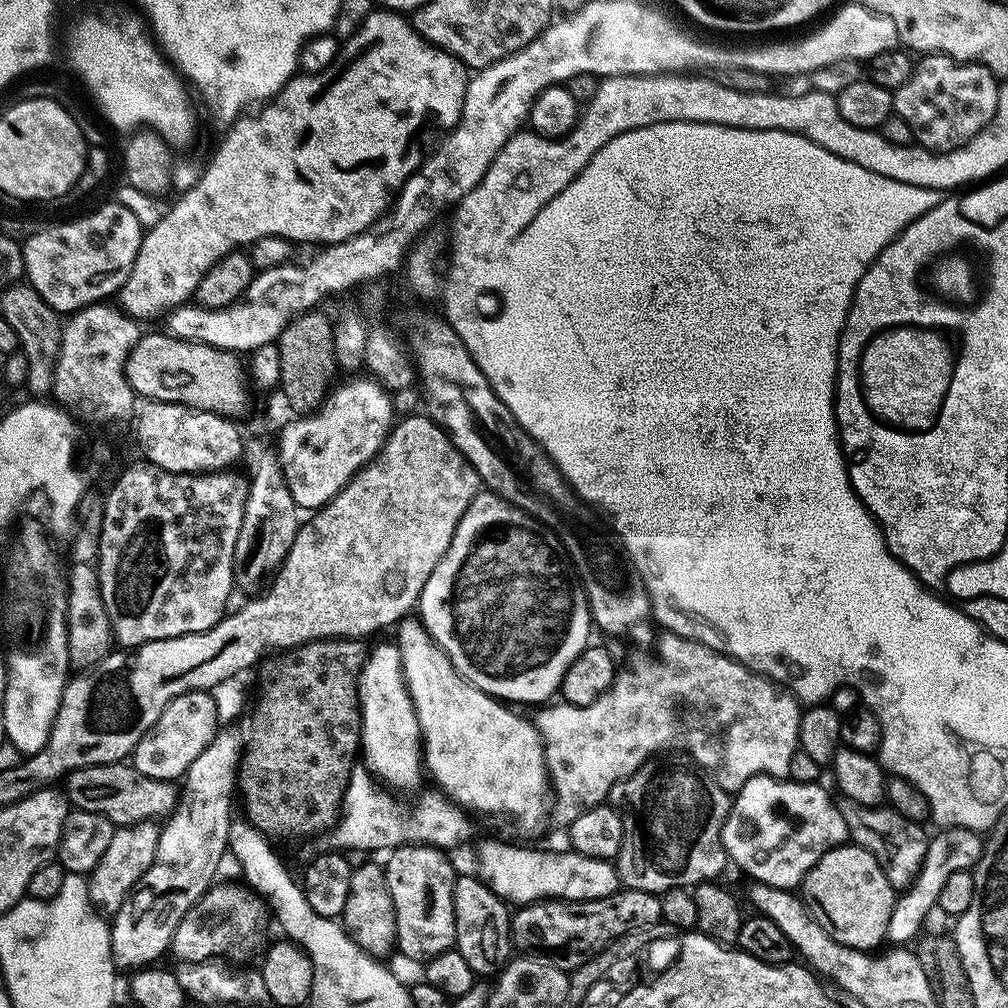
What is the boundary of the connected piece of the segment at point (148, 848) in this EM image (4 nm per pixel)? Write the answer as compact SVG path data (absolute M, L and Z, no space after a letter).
M155 823L131 824L115 829L110 838L110 847L106 854L98 858L98 866L94 866L87 875L88 900L93 908L104 918L115 916L116 911L128 901L132 889L140 883L140 880L150 870L154 862L154 854L158 850L158 838L160 828Z

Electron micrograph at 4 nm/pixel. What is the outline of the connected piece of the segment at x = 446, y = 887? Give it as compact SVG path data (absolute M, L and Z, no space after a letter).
M405 842L399 848L387 853L388 864L383 865L384 877L394 902L396 915L396 948L408 960L427 962L438 954L449 951L456 943L456 919L454 918L454 898L452 897L452 881L454 871L445 853L429 844Z

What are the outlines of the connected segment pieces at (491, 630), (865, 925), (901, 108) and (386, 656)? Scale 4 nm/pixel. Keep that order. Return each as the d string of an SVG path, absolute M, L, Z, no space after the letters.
M482 490L470 502L466 514L462 514L462 518L454 530L454 538L450 542L450 546L446 550L446 554L442 554L442 562L438 562L438 566L434 566L434 574L430 574L430 578L426 578L426 586L422 590L418 605L419 623L423 624L424 629L432 636L432 641L448 655L450 662L458 670L458 674L466 677L474 686L478 686L478 690L482 690L488 696L495 696L501 702L511 702L513 705L543 705L545 702L551 701L548 699L552 695L555 697L559 693L560 683L566 670L574 662L574 658L578 658L578 654L582 654L582 650L589 647L588 635L594 632L592 615L588 609L588 600L584 597L584 589L580 587L575 575L568 576L567 567L569 568L569 565L564 549L549 535L539 520L535 520L533 516L528 516L520 508L506 502L495 492Z
M849 842L832 848L818 858L815 866L800 881L798 895L812 920L826 930L829 938L842 946L868 952L879 949L879 944L885 943L898 892L886 874L882 874L882 866L878 866L874 854Z
M928 54L915 65L912 76L892 97L895 115L910 125L915 143L930 152L958 150L974 138L994 118L998 110L1000 84L986 66L955 60L949 56Z
M389 641L370 648L357 680L360 706L360 760L369 775L394 790L419 793L424 779L423 736L405 684L399 645Z

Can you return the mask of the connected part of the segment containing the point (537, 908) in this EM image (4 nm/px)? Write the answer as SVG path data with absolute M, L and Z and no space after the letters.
M621 887L620 891L606 898L593 900L554 900L551 898L537 900L534 904L517 907L511 913L512 947L521 956L529 956L538 962L546 962L546 966L554 966L570 974L575 968L584 964L585 958L597 956L608 944L613 944L617 938L624 936L627 932L637 932L640 928L661 923L661 914L662 906L657 893L626 887Z

